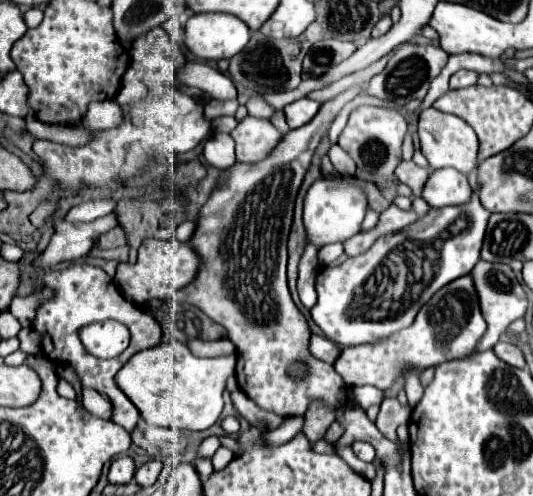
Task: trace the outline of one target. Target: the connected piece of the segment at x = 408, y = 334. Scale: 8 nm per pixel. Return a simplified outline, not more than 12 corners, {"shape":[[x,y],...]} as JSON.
{"shape":[[468,274],[412,326],[346,348],[348,388],[388,390],[406,366],[470,356],[484,332]]}

